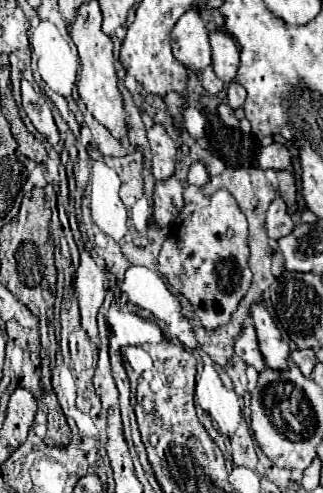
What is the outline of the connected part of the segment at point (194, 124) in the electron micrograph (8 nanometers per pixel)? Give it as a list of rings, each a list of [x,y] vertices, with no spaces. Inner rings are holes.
[[[187,107],[183,115],[185,115],[185,129],[191,135],[191,139],[203,139],[205,137],[205,117],[193,107]]]

